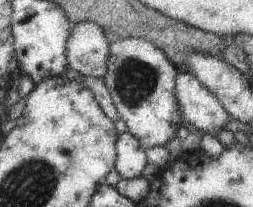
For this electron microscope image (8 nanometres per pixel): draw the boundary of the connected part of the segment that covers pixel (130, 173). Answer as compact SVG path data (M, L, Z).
M131 133L117 135L116 173L120 179L134 179L141 176L146 160L144 151Z

